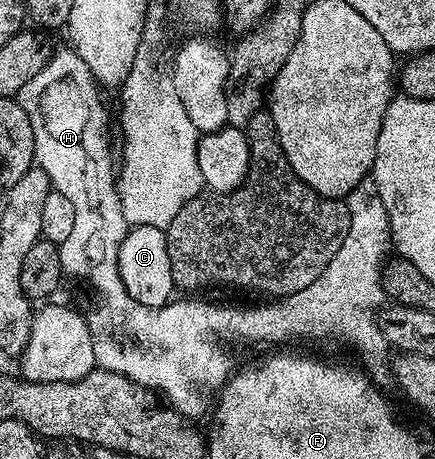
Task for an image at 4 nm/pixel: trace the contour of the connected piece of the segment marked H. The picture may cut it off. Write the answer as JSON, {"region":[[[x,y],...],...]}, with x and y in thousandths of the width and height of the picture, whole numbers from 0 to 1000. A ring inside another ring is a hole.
{"region":[[[152,107],[152,111],[124,109],[108,135],[99,142],[99,150],[90,155],[85,166],[71,174],[62,185],[53,185],[48,205],[44,209],[44,222],[53,246],[62,246],[62,255],[71,264],[71,281],[76,283],[76,342],[83,362],[99,377],[108,377],[113,388],[113,403],[120,414],[145,420],[145,429],[154,429],[163,438],[163,449],[172,453],[172,490],[166,505],[154,514],[154,525],[145,525],[136,532],[140,540],[140,588],[152,601],[170,599],[177,608],[198,608],[237,649],[251,651],[241,660],[241,669],[223,669],[209,682],[202,680],[200,693],[205,697],[205,715],[211,721],[214,749],[218,752],[218,773],[223,786],[223,800],[237,808],[262,808],[276,817],[287,817],[303,834],[317,834],[320,841],[331,843],[354,856],[368,856],[382,861],[386,885],[407,895],[414,904],[425,906],[437,917],[460,915],[460,904],[471,895],[471,850],[480,843],[480,832],[487,826],[501,826],[501,830],[515,830],[526,824],[531,815],[531,802],[526,802],[526,773],[517,767],[517,756],[508,749],[506,739],[559,739],[563,743],[582,743],[595,747],[600,743],[609,747],[651,747],[660,739],[738,739],[745,730],[759,730],[766,739],[795,739],[798,745],[811,754],[823,756],[830,763],[830,782],[841,791],[837,797],[846,802],[851,810],[869,828],[894,826],[899,817],[899,782],[897,776],[885,771],[899,765],[890,734],[880,725],[867,684],[878,675],[878,669],[887,662],[890,645],[883,625],[883,593],[880,584],[885,566],[880,569],[880,556],[885,549],[894,551],[901,536],[901,521],[897,516],[897,484],[890,477],[890,455],[880,449],[880,434],[871,425],[869,405],[862,403],[857,390],[851,386],[837,390],[802,420],[793,431],[793,444],[802,460],[800,473],[800,499],[791,512],[789,529],[779,538],[770,560],[754,571],[754,582],[747,584],[743,595],[733,599],[715,617],[706,621],[703,630],[692,630],[685,638],[644,645],[625,656],[614,656],[609,664],[595,669],[568,669],[554,673],[549,669],[508,669],[494,660],[480,660],[476,656],[448,656],[444,647],[416,647],[425,651],[395,651],[379,660],[375,667],[361,667],[366,678],[379,678],[379,695],[389,695],[389,721],[352,721],[352,712],[361,712],[361,686],[343,686],[343,669],[329,664],[326,658],[315,658],[299,641],[287,636],[287,625],[278,617],[274,603],[274,534],[283,534],[287,512],[297,503],[299,490],[294,481],[283,473],[283,455],[278,453],[278,431],[269,418],[269,392],[271,383],[264,379],[264,338],[251,331],[251,294],[241,288],[241,229],[232,220],[232,205],[237,205],[234,192],[228,187],[221,172],[216,172],[209,150],[200,150],[200,133],[191,133],[191,124],[182,124],[177,113],[166,107]],[[285,730],[292,730],[301,739],[317,739],[324,747],[301,747],[287,743]]]}

